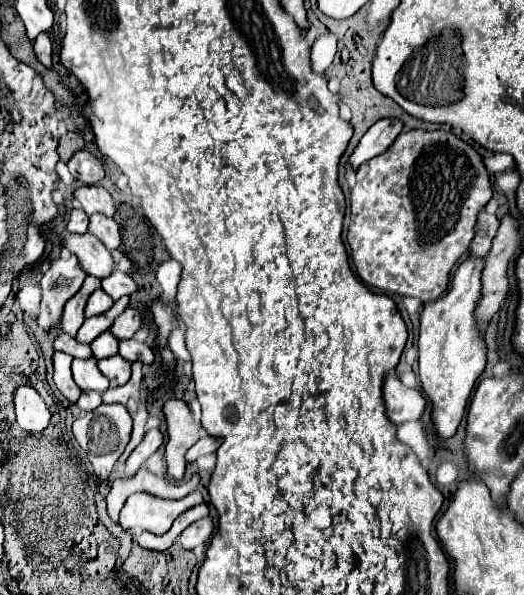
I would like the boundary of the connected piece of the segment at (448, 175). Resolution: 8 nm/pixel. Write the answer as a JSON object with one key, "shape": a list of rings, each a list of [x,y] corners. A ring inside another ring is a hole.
{"shape":[[[441,130],[401,132],[387,152],[367,160],[357,170],[357,184],[351,188],[347,242],[359,278],[385,292],[435,302],[447,292],[451,268],[467,252],[477,212],[491,200],[491,194],[491,176],[483,158],[469,146],[469,140],[455,132]]]}

